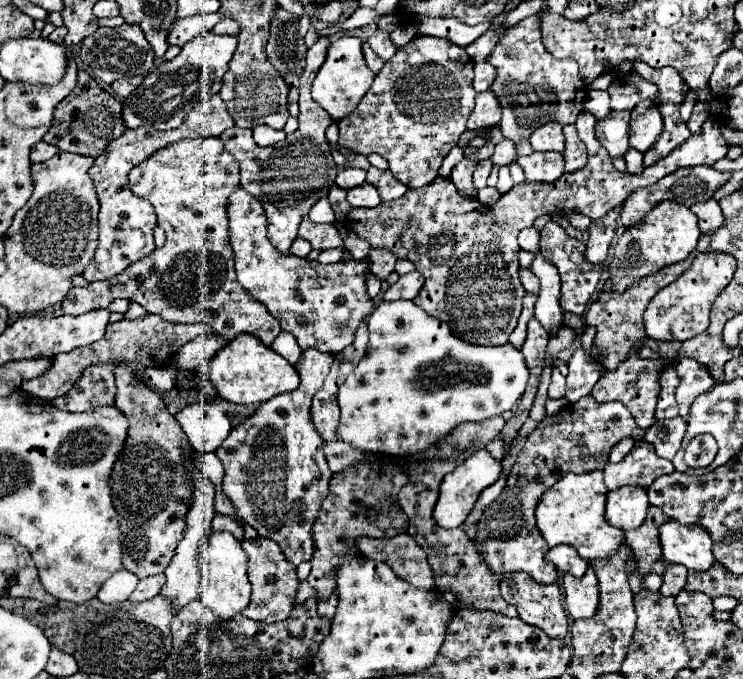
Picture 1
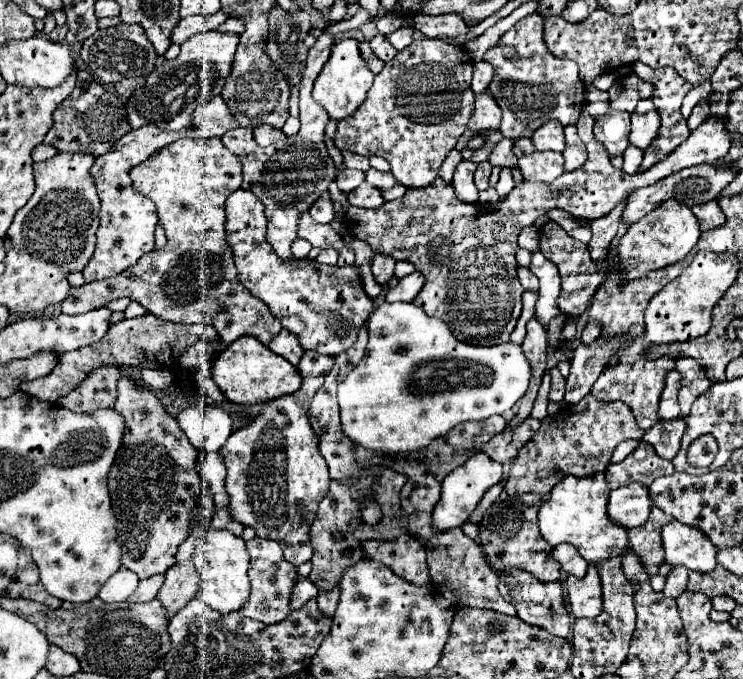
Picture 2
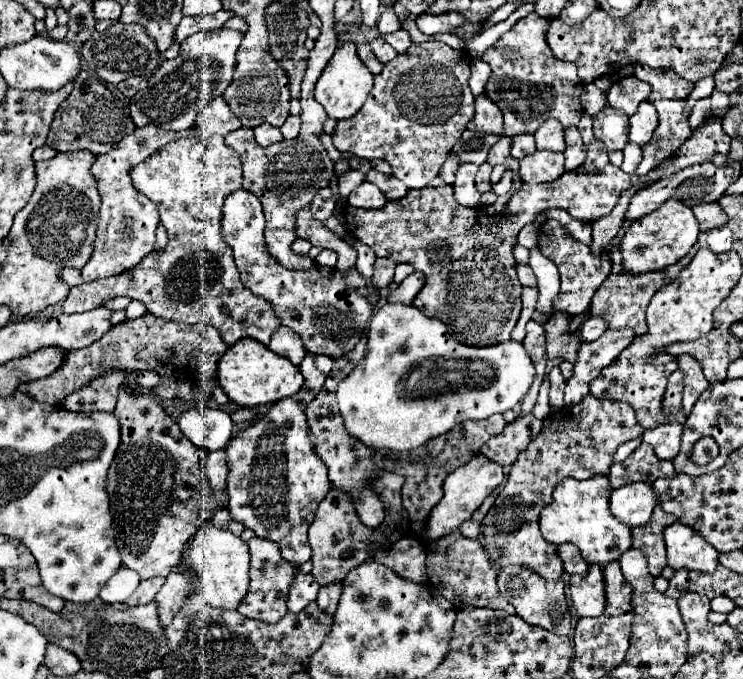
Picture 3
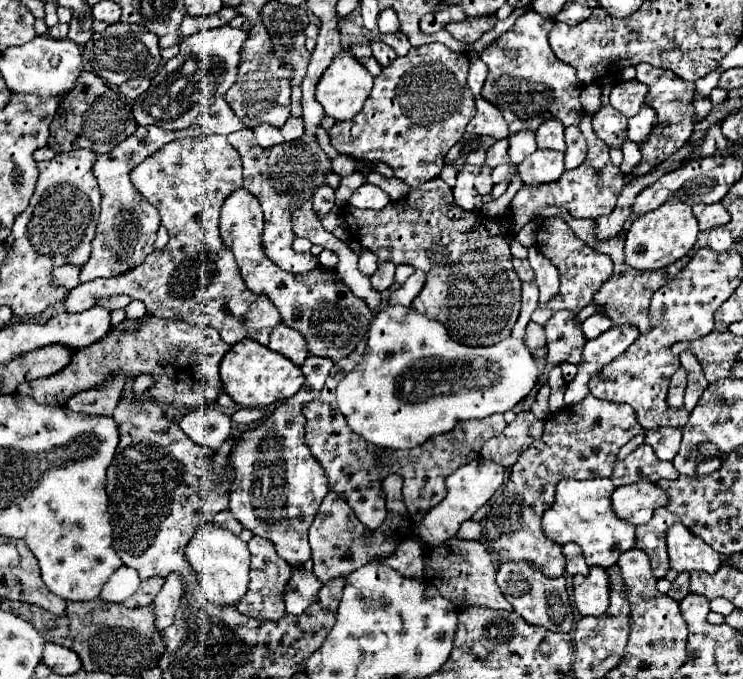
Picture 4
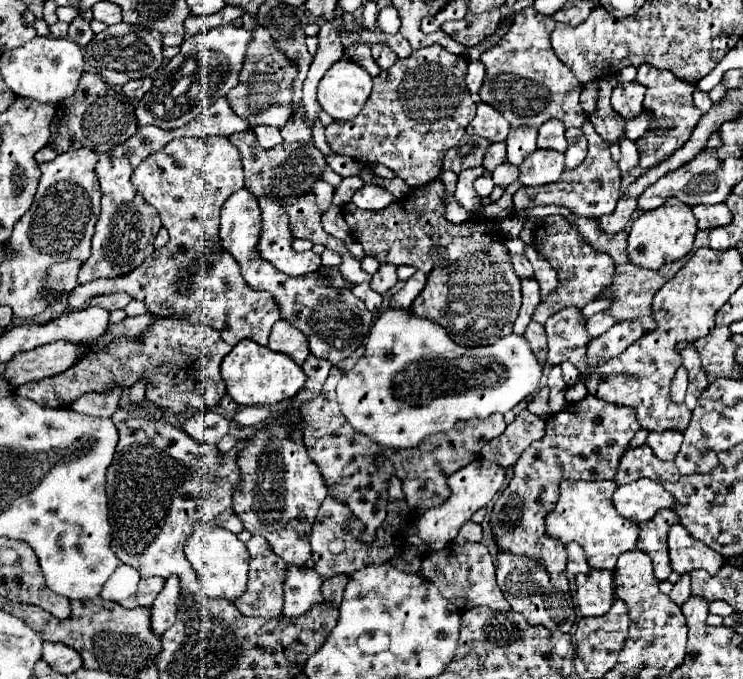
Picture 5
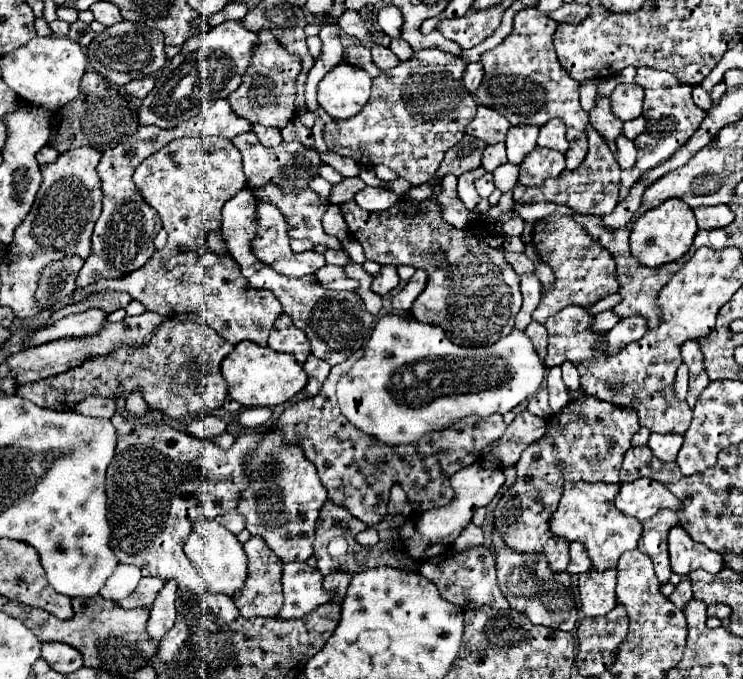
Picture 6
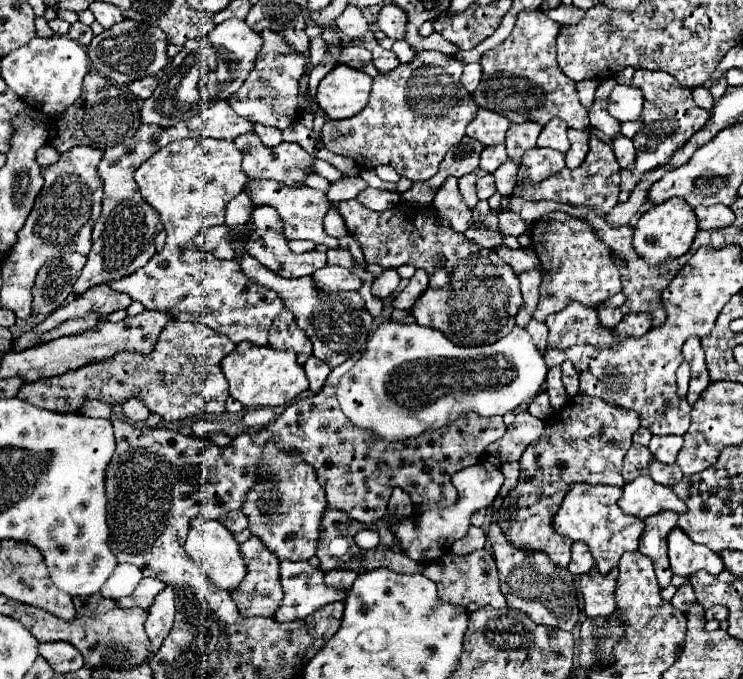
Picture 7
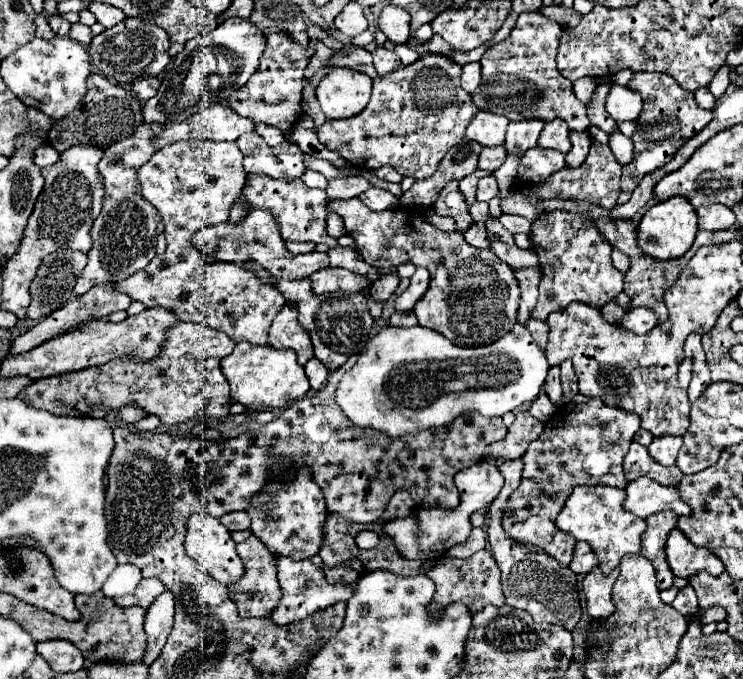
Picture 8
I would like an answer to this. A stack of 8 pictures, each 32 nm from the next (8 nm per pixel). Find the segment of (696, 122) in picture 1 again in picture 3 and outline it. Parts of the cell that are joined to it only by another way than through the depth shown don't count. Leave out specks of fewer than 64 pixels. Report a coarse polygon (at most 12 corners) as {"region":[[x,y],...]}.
{"region":[[700,100],[694,106],[688,122],[698,128],[709,114],[710,100]]}

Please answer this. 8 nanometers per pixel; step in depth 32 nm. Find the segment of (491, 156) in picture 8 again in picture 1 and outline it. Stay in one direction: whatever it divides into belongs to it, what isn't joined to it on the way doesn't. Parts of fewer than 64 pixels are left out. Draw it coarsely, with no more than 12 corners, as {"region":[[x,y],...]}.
{"region":[[502,140],[492,154],[496,166],[516,162],[516,146]]}

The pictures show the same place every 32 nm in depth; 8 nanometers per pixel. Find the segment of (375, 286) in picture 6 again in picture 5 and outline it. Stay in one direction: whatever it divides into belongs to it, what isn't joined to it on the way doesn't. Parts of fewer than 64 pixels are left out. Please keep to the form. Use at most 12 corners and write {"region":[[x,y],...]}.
{"region":[[380,264],[372,288],[380,294],[398,282],[396,266]]}

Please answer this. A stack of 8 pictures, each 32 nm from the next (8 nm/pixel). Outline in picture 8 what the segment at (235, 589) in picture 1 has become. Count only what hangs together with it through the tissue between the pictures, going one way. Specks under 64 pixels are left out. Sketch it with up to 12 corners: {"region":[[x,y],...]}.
{"region":[[208,512],[190,516],[186,554],[222,586],[244,576],[236,542]]}

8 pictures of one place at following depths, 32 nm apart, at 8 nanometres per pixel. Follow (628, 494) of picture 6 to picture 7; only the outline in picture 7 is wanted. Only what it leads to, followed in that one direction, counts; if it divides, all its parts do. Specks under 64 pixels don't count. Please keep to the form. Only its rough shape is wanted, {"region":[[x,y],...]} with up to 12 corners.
{"region":[[644,476],[624,484],[618,506],[640,520],[686,510],[668,486]]}

